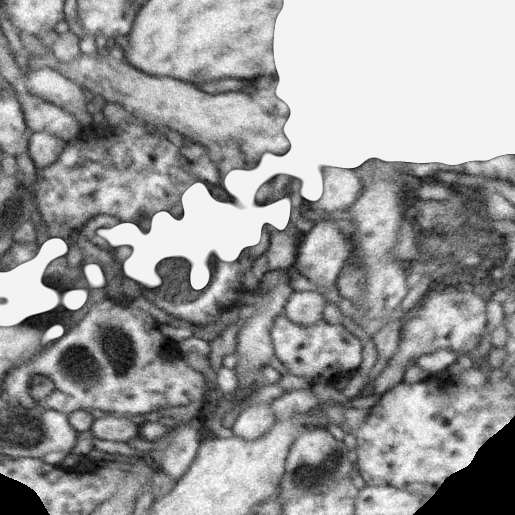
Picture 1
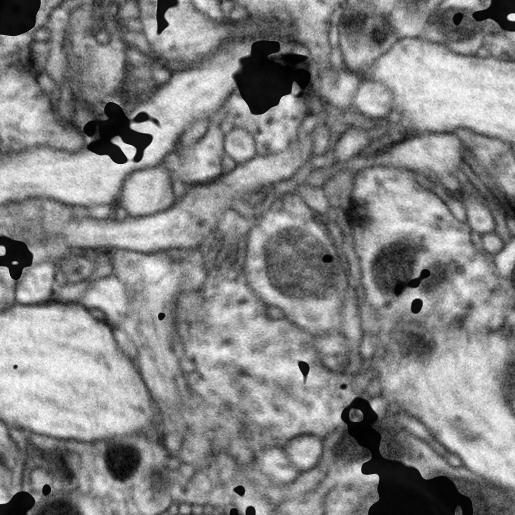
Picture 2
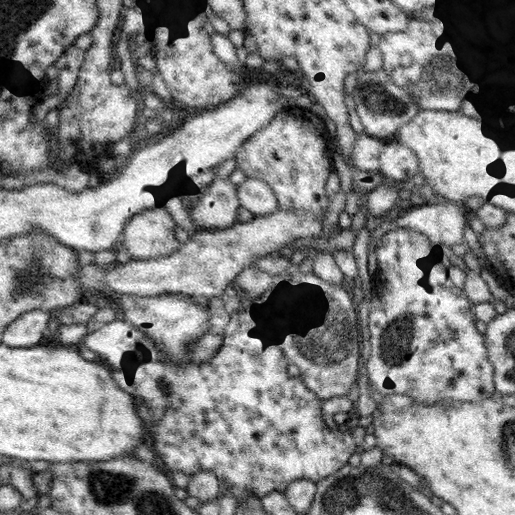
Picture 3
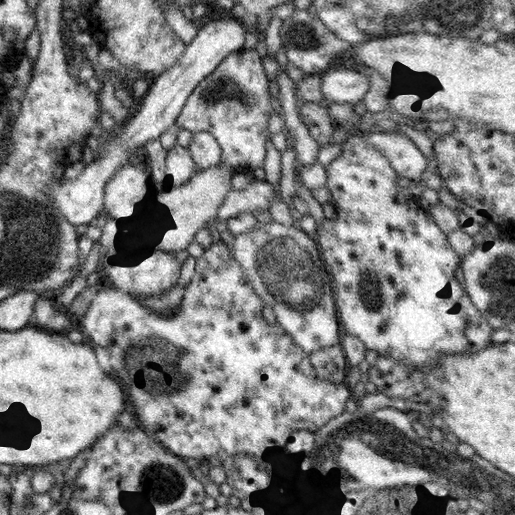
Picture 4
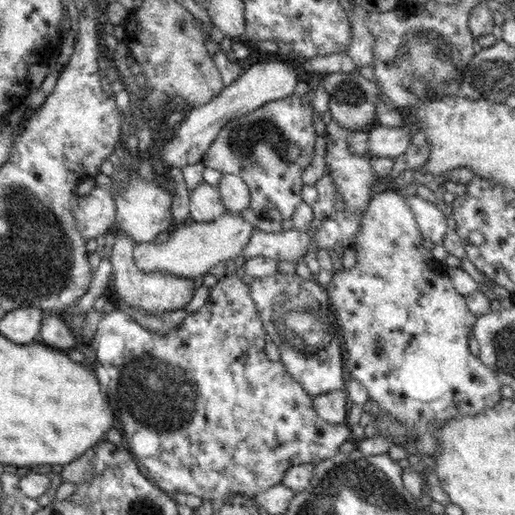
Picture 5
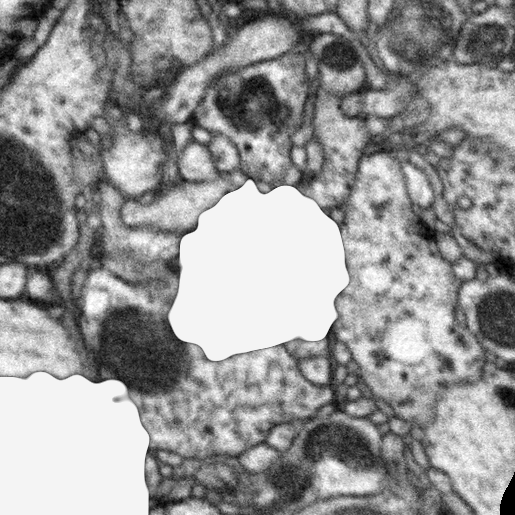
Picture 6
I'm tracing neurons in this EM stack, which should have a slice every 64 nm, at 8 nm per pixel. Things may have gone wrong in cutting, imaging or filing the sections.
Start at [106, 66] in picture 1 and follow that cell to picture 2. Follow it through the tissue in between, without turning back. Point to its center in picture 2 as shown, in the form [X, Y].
[155, 286]

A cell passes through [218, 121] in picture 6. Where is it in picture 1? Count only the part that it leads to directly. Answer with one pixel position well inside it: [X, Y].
[324, 352]

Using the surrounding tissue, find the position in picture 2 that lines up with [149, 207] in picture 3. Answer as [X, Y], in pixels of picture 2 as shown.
[149, 164]

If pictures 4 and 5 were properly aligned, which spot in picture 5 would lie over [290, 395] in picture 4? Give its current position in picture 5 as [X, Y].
[287, 432]

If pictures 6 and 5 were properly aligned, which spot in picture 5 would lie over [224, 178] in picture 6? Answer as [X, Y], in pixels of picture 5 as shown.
[235, 219]

